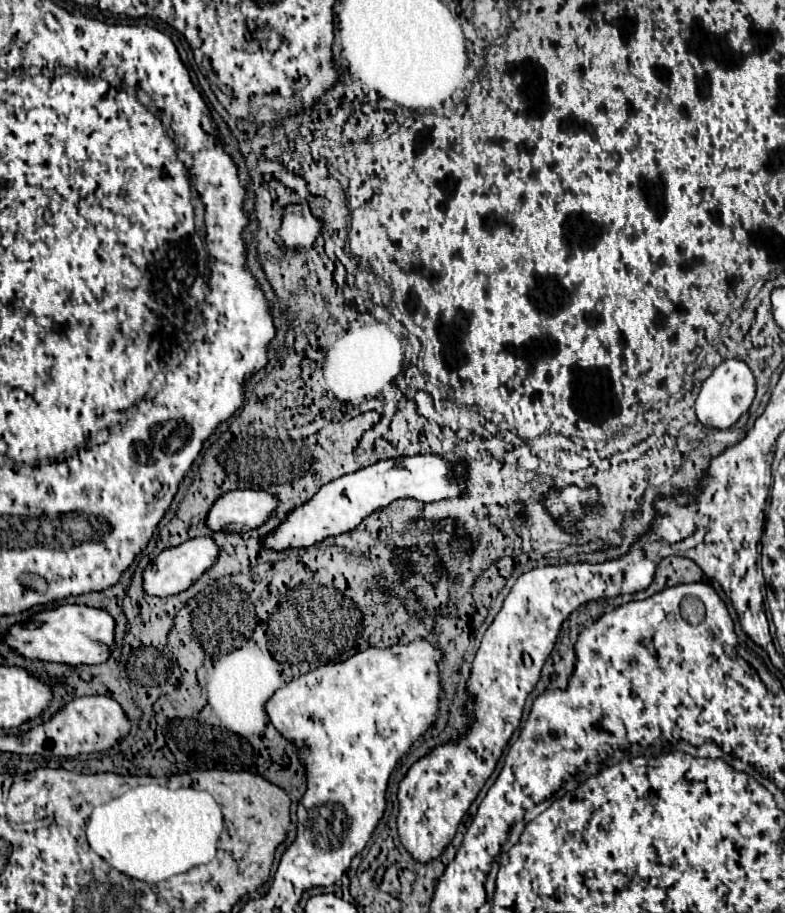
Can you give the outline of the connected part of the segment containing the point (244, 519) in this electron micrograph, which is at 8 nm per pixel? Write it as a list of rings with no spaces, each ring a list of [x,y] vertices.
[[[237,489],[229,491],[209,511],[207,525],[213,531],[247,533],[265,525],[279,505],[279,497],[265,491]]]

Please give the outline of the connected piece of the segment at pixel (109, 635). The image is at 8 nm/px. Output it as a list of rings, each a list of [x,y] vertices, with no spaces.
[[[61,605],[41,611],[29,621],[15,625],[7,633],[5,643],[29,659],[67,665],[99,665],[105,663],[115,649],[115,619],[103,609],[85,605]]]

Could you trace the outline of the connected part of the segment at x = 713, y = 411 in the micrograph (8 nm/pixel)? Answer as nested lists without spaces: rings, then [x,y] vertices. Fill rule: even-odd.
[[[727,359],[701,385],[701,393],[695,403],[697,419],[709,429],[731,429],[739,421],[739,417],[749,411],[753,397],[755,397],[755,377],[751,369],[743,361]]]

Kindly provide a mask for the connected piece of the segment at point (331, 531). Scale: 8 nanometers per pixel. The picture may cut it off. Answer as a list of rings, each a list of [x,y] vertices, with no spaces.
[[[413,455],[401,459],[385,459],[359,469],[355,473],[343,475],[319,489],[311,501],[297,507],[287,519],[271,533],[263,545],[269,549],[287,547],[309,547],[331,535],[341,535],[355,529],[367,515],[391,505],[397,499],[415,499],[419,503],[433,503],[449,497],[463,497],[467,493],[469,473],[455,475],[455,465],[439,455]]]

